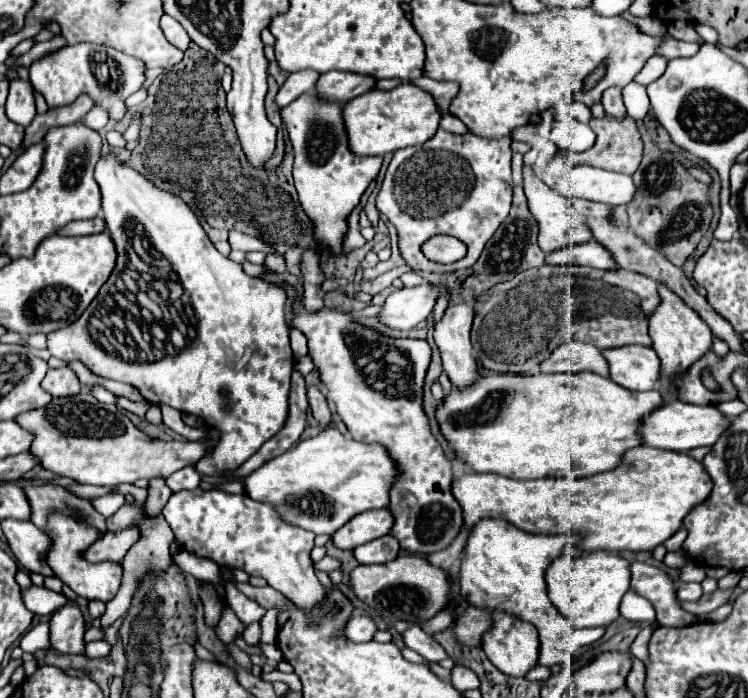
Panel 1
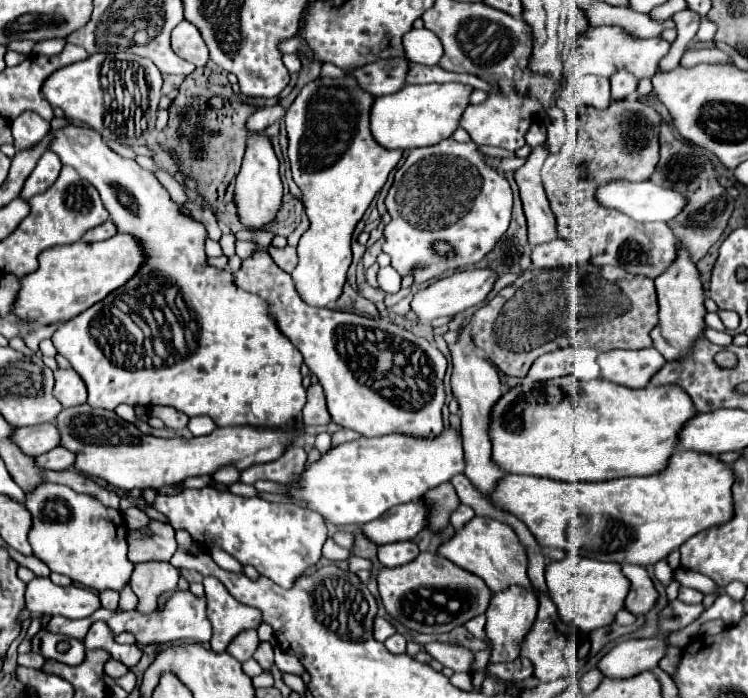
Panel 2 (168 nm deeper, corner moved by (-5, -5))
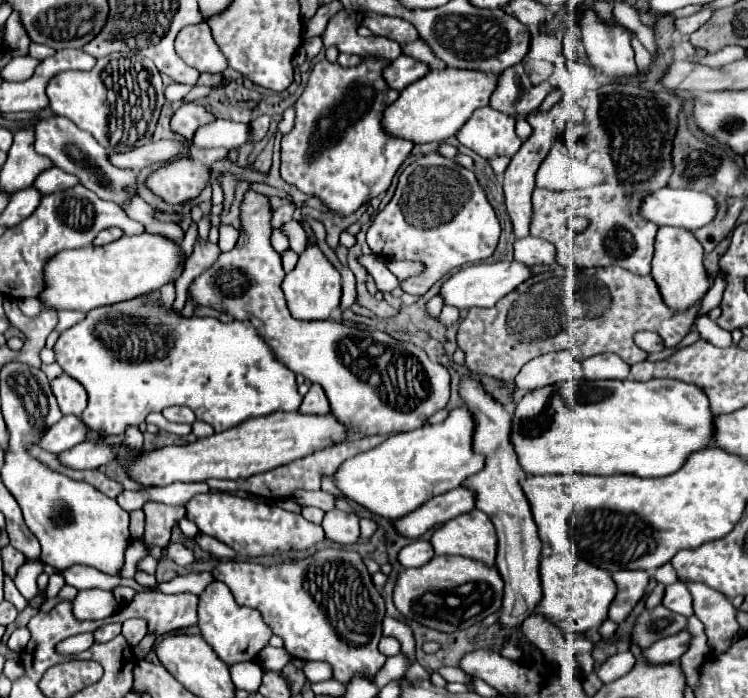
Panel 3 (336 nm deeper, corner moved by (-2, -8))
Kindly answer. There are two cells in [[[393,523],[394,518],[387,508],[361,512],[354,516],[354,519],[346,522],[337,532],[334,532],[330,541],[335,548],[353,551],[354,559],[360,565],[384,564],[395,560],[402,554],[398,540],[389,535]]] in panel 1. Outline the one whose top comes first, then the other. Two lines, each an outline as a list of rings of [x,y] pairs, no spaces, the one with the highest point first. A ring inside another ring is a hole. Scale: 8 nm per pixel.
[[[387,508],[369,510],[354,516],[331,536],[331,543],[340,550],[354,548],[376,538],[389,535],[394,518]]]
[[[390,535],[382,536],[353,549],[353,556],[359,564],[384,564],[402,554],[398,540]]]

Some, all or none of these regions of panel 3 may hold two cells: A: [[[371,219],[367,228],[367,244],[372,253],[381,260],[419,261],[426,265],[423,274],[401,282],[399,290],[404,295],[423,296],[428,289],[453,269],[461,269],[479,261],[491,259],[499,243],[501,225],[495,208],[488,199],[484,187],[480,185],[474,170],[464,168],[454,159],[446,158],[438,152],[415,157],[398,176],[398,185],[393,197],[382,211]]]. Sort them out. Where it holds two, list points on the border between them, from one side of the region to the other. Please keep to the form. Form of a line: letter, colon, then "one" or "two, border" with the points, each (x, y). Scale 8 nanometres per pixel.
A: one

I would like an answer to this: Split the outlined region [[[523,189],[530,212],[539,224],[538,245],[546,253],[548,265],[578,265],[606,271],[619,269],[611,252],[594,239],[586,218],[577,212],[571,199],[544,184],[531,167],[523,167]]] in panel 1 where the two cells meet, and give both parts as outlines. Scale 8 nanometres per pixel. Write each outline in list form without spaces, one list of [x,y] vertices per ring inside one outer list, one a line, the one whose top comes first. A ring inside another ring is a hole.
[[[523,167],[523,189],[530,212],[539,224],[538,245],[544,253],[552,253],[571,244],[583,244],[594,239],[586,218],[577,212],[569,197],[560,194],[558,190],[544,184],[531,167]]]
[[[595,239],[583,244],[571,244],[561,250],[546,253],[548,265],[578,265],[606,271],[619,269],[614,256]]]

